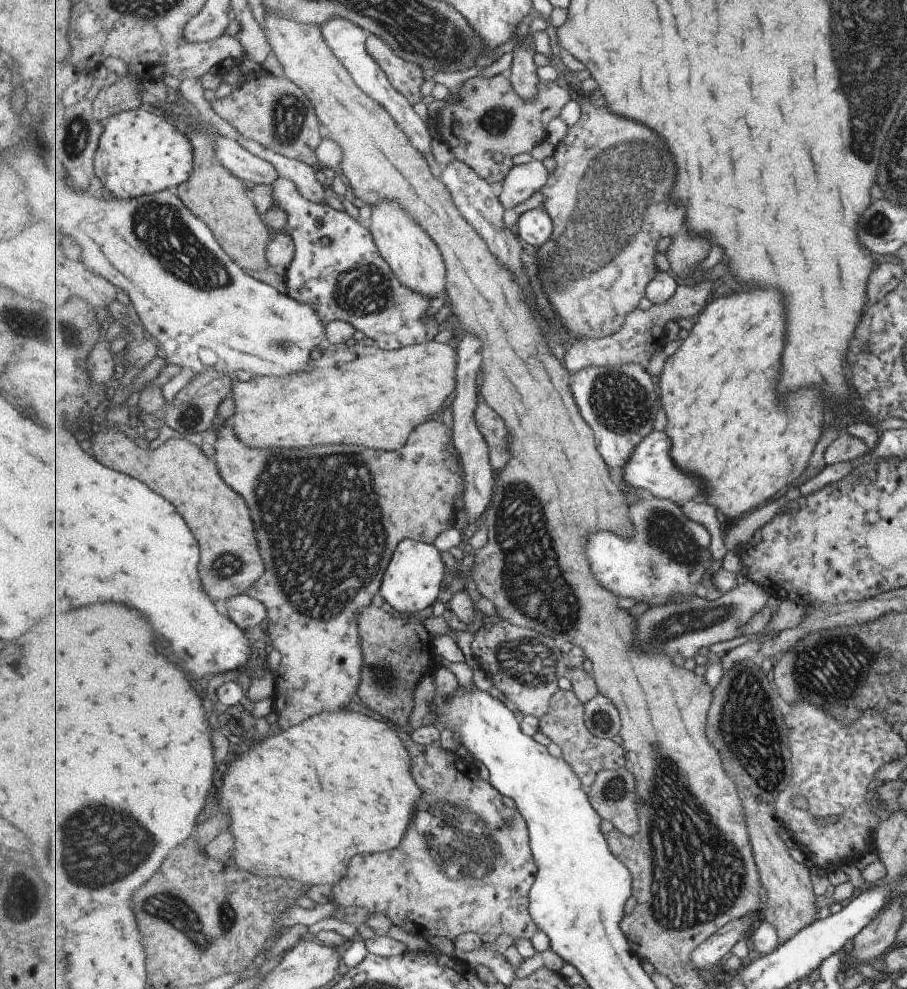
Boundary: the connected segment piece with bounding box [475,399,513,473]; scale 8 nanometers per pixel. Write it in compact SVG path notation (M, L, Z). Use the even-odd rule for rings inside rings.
M481 399L479 408L475 410L475 420L489 446L489 464L492 464L496 473L505 473L513 454L509 428L504 418Z

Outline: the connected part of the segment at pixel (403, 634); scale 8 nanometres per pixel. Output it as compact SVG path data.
M375 604L367 606L357 616L357 632L363 652L363 680L357 690L359 700L393 724L405 731L410 730L408 720L411 720L415 710L416 686L433 669L435 654L431 645L432 635L427 632L422 620L393 616Z

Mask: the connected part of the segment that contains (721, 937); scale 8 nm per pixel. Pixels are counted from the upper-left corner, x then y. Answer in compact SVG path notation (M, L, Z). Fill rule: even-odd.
M745 915L741 919L730 922L727 926L717 931L708 941L703 942L693 954L691 962L708 973L717 962L724 962L731 954L731 948L739 940L747 940L757 925L758 921L751 915Z

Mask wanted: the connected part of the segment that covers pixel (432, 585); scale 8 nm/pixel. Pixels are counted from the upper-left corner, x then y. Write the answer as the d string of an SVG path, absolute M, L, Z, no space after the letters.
M405 540L397 548L386 570L380 594L384 600L398 612L415 614L435 604L441 594L445 578L445 562L441 551L434 544L425 544L418 540Z

